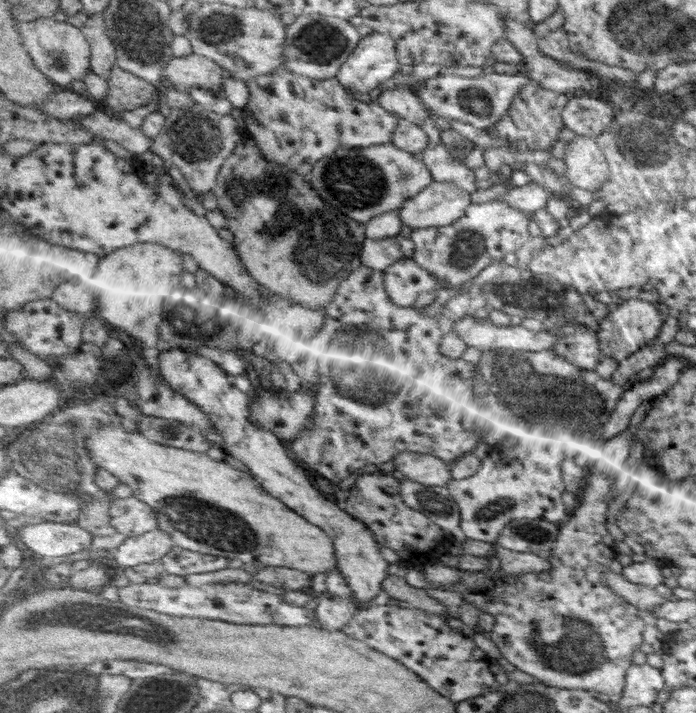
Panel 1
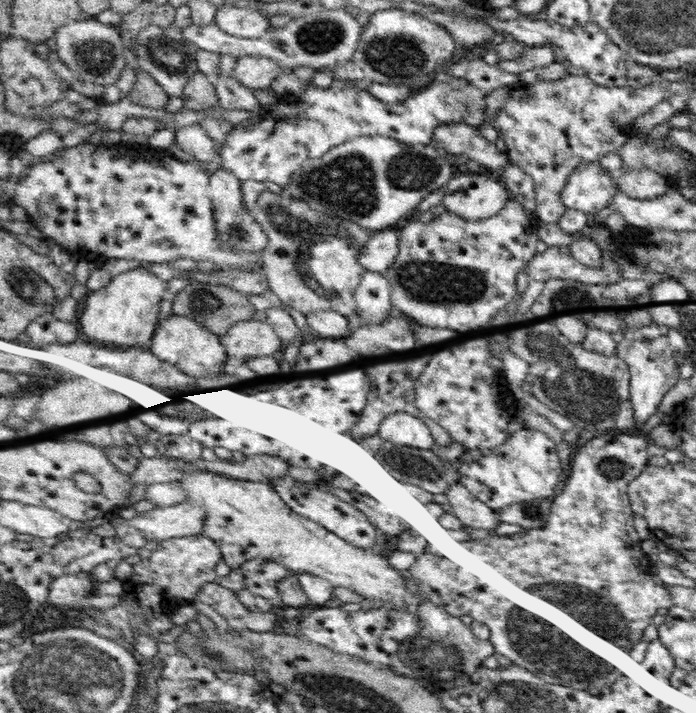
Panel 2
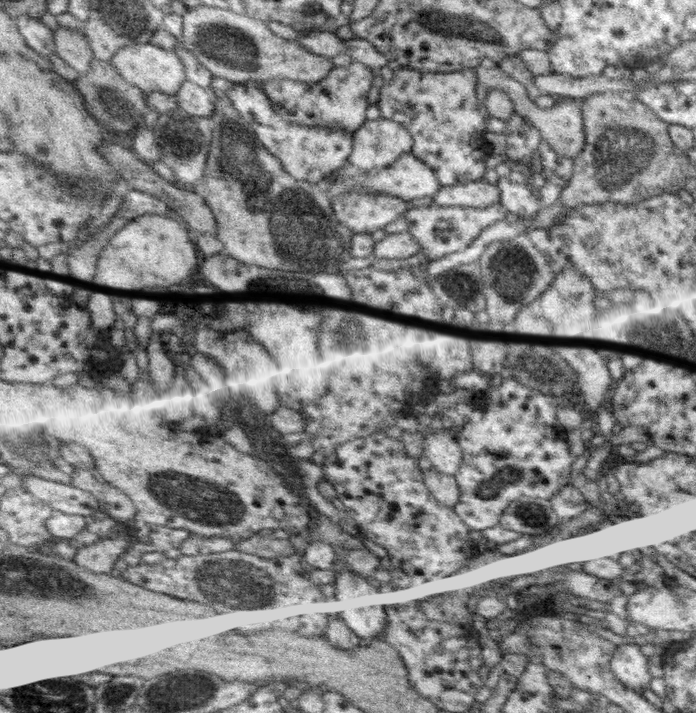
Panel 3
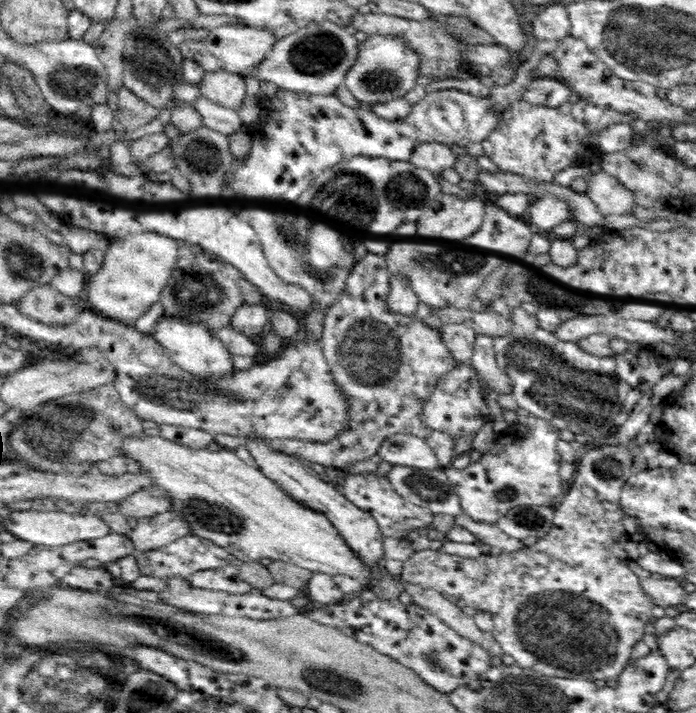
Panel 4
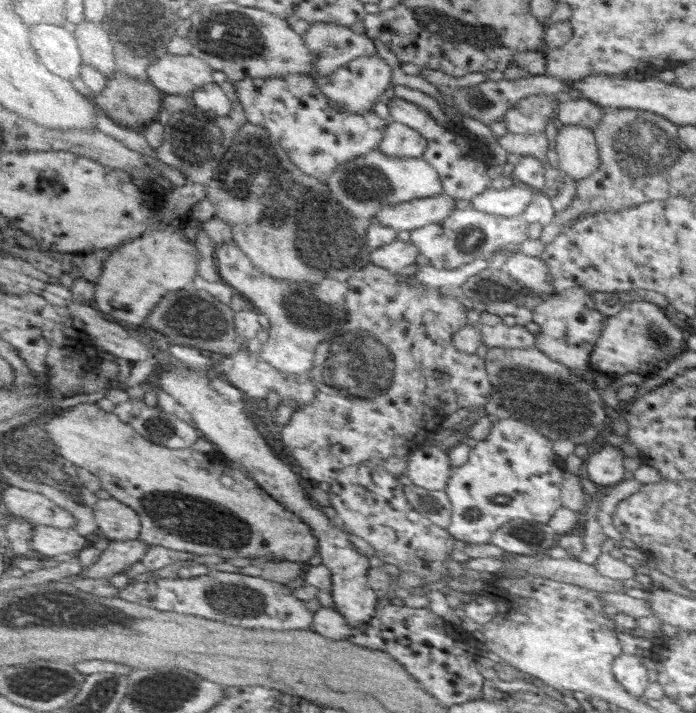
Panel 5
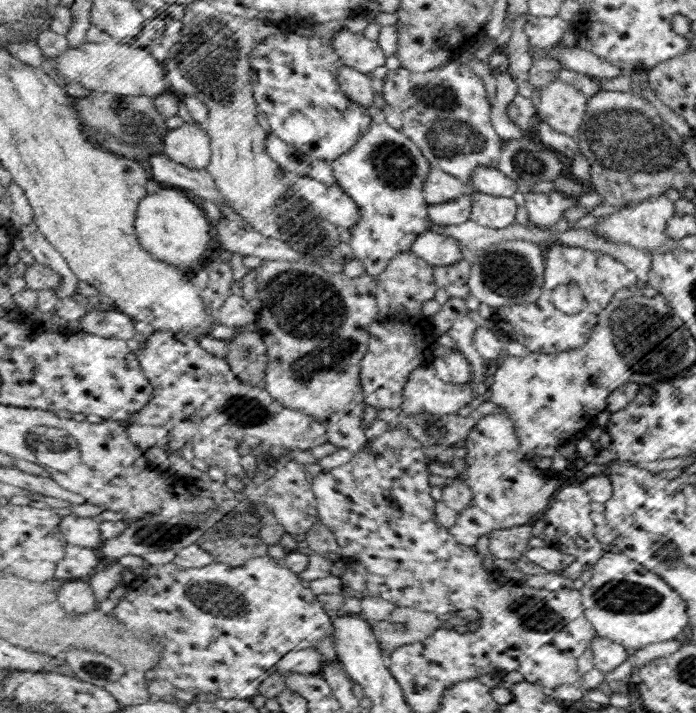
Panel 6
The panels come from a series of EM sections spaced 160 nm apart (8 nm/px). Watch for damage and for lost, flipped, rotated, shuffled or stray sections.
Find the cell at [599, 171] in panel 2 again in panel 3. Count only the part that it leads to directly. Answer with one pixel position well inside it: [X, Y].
[485, 193]

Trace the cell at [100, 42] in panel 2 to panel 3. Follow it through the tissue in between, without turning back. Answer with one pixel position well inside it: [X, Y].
[42, 38]

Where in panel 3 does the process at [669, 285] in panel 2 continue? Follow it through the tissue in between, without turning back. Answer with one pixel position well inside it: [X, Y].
[643, 337]

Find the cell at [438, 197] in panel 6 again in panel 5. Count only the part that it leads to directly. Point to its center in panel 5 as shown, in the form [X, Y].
[364, 185]

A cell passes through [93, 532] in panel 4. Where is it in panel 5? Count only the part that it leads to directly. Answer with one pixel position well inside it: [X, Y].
[48, 541]

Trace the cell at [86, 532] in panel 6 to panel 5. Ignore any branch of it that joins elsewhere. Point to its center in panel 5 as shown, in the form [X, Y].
[37, 508]

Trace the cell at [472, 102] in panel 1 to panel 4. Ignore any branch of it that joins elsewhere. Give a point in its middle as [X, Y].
[297, 137]

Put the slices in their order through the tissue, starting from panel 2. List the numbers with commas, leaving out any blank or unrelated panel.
2, 4, 1, 5, 3, 6

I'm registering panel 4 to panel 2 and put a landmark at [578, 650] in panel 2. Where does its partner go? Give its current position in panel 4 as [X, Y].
[584, 642]

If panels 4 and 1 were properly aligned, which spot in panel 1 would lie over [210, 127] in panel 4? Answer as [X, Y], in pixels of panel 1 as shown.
[208, 108]

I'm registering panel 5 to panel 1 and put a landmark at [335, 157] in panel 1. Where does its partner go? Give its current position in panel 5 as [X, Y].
[340, 159]

